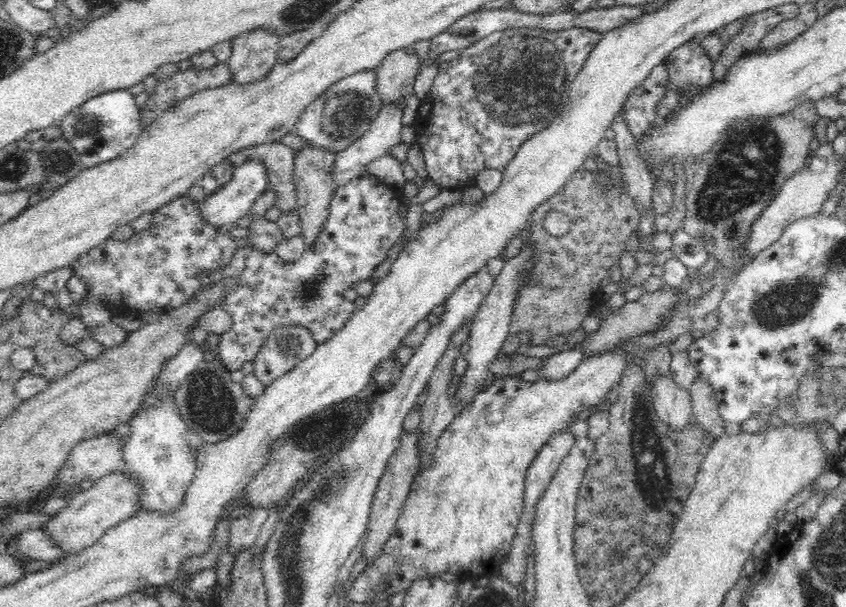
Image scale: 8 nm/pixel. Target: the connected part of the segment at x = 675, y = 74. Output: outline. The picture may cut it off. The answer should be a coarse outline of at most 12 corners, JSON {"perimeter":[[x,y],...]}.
{"perimeter":[[697,38],[673,50],[668,86],[656,106],[662,118],[685,87],[715,82],[713,62]]}

